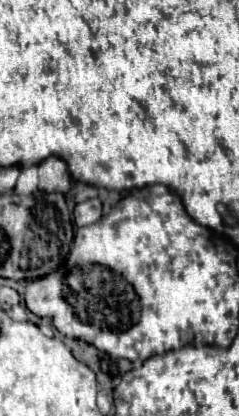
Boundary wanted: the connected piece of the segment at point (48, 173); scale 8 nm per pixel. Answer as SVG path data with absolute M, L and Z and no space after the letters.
M50 157L42 165L38 165L40 171L40 189L46 193L70 193L74 187L74 179L70 175L70 169L66 161L60 157Z

